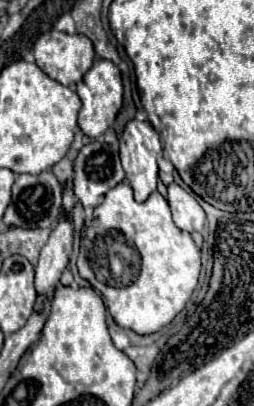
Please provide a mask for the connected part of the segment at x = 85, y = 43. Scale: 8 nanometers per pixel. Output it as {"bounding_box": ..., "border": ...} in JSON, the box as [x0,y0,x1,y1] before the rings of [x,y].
{"bounding_box":[33,30,95,86],"border":[[[51,30],[35,42],[33,56],[37,66],[49,78],[71,86],[87,74],[95,60],[95,50],[91,40],[83,34]]]}

